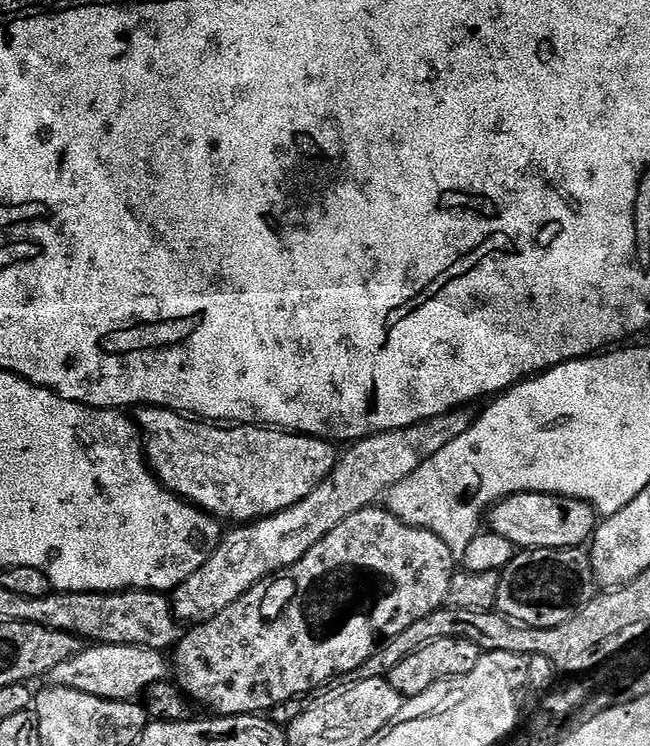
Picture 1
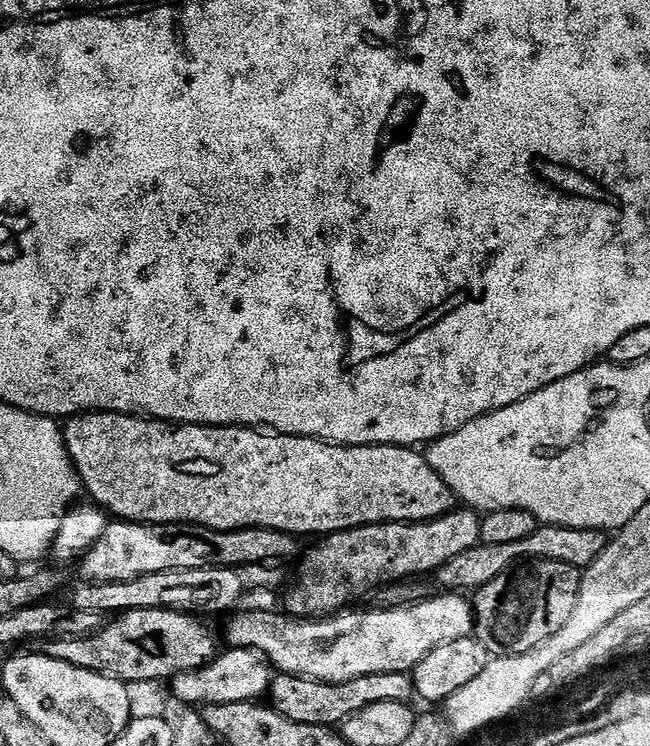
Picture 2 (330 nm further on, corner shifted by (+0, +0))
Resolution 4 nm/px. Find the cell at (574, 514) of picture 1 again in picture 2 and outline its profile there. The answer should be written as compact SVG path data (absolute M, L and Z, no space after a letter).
M82 412L67 421L63 425L64 441L66 442L66 450L70 454L72 464L76 468L76 472L80 475L80 483L85 493L89 492L91 499L105 513L111 514L120 520L130 520L138 524L200 524L204 528L213 528L214 530L222 530L223 532L233 532L234 530L242 530L243 528L269 528L270 530L278 530L279 532L290 532L297 538L303 536L316 536L315 538L323 538L334 532L345 532L348 528L363 528L366 524L418 524L429 520L436 520L440 516L445 516L447 512L453 511L454 497L450 486L446 486L446 482L442 482L442 478L433 470L428 461L427 455L418 453L408 446L397 446L394 444L333 444L326 440L315 440L312 436L282 436L279 434L265 434L263 431L257 430L252 426L209 426L206 424L173 424L163 420L154 420L143 416L130 416L123 412Z

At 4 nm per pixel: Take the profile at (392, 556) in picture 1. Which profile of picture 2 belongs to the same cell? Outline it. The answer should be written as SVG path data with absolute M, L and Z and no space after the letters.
M453 510L447 512L445 516L440 516L436 520L429 520L427 522L421 522L418 524L393 524L391 522L387 524L366 524L363 528L348 528L345 532L334 532L331 533L319 541L320 544L317 548L312 548L308 552L308 556L312 560L316 560L316 564L312 560L308 560L304 564L304 573L296 580L296 585L292 589L289 587L287 589L288 597L284 600L284 605L282 605L283 611L287 615L293 618L327 618L329 616L334 616L340 613L343 613L345 610L351 609L352 604L355 600L360 600L369 595L373 590L389 583L389 582L400 582L405 578L420 578L425 574L435 573L437 568L441 568L446 562L450 562L450 558L458 558L458 554L464 553L466 550L470 550L474 547L475 544L480 543L480 522L481 517L477 515L475 511L472 510L460 510L464 512L459 512L459 510Z

